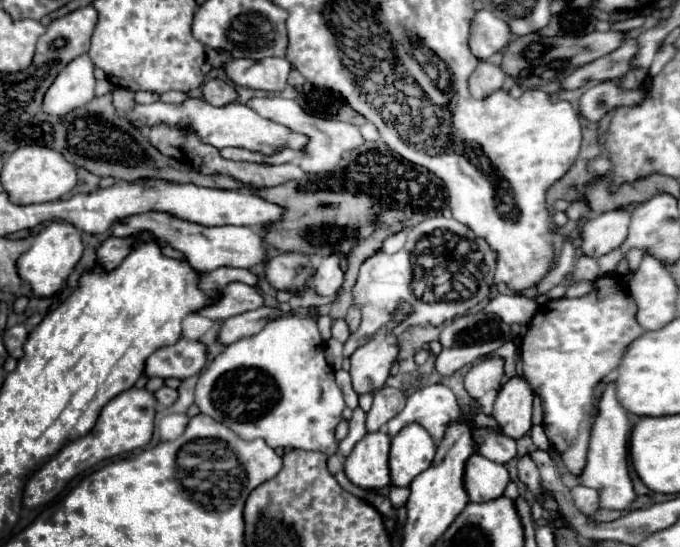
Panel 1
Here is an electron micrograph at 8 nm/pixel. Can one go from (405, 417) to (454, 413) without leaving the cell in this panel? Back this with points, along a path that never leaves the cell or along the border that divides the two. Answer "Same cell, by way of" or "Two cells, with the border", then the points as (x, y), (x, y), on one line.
Same cell, by way of (418, 402), (451, 411)

